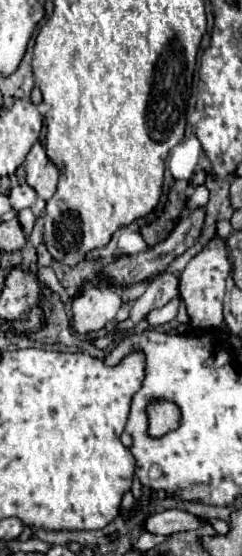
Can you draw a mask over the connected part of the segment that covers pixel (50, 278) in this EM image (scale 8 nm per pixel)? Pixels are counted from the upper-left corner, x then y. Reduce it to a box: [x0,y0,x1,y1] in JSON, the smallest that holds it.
[38,265,72,309]

